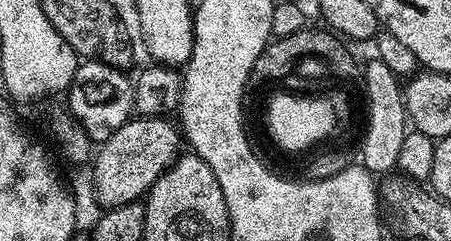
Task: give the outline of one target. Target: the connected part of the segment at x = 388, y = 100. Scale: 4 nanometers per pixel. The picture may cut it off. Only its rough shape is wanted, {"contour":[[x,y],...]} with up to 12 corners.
{"contour":[[373,58],[363,71],[368,115],[360,160],[397,167],[408,133],[398,76]]}

